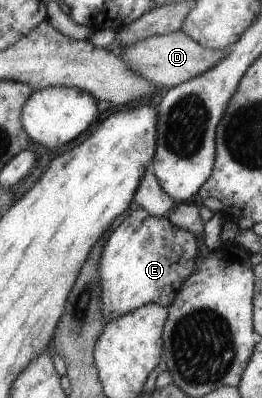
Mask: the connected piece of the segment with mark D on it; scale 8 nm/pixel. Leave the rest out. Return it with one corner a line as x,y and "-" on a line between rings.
180,30
167,35
149,36
127,47
121,49
118,47
116,51
126,59
126,62
129,62
133,71
141,74
147,78
147,81
153,82
164,91
212,69
231,51
231,48
214,50
203,47
201,43

